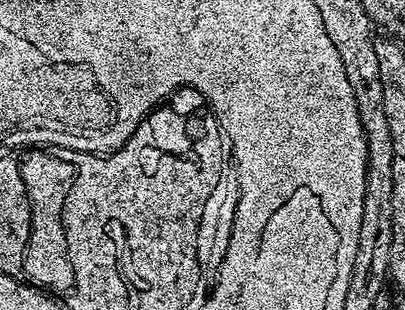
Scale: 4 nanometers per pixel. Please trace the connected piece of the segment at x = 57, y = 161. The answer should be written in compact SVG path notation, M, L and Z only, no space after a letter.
M32 149L19 160L22 181L25 182L26 193L30 203L30 235L26 242L23 278L33 287L40 288L45 293L71 292L74 285L74 265L70 263L70 253L66 247L66 229L62 225L62 205L66 205L66 193L76 176L75 162L63 159L60 153L48 149Z

